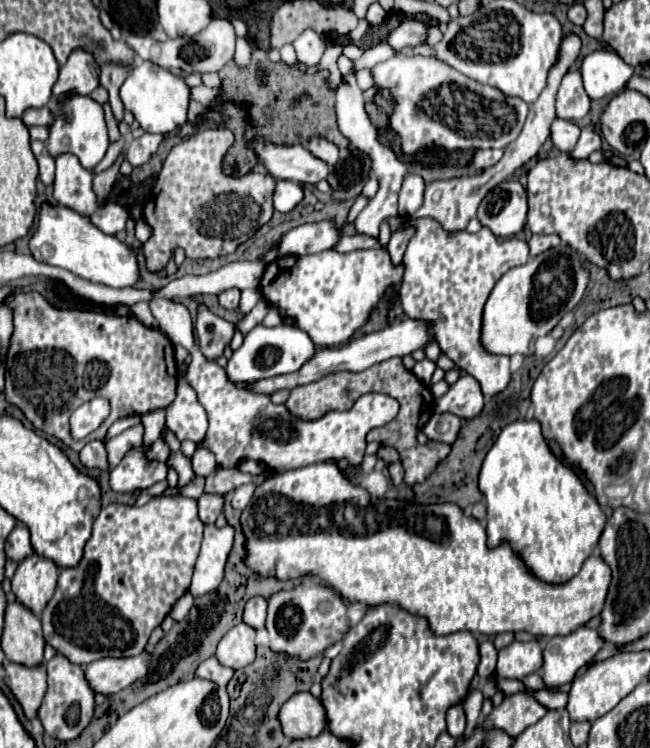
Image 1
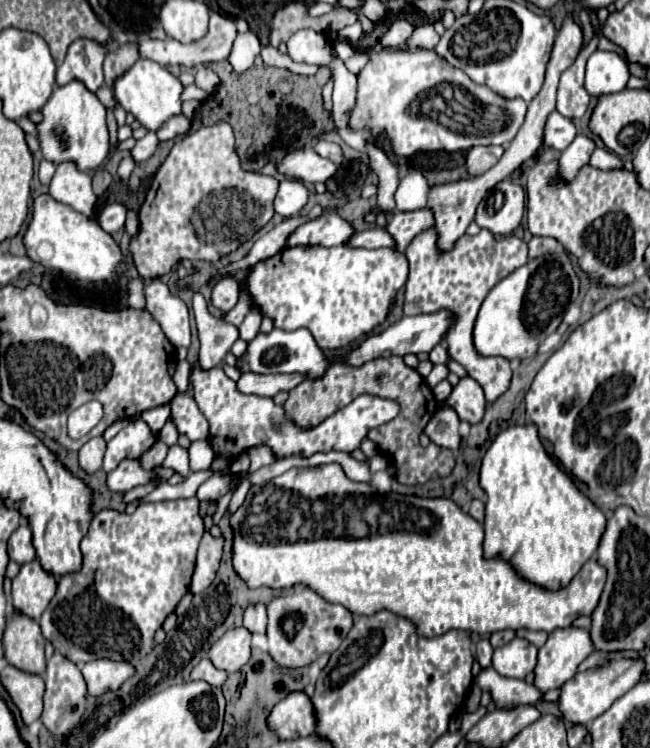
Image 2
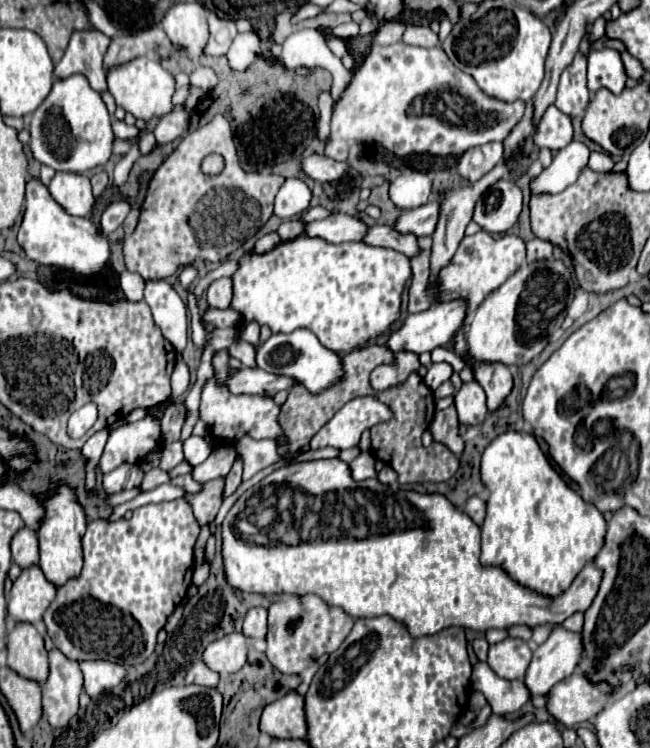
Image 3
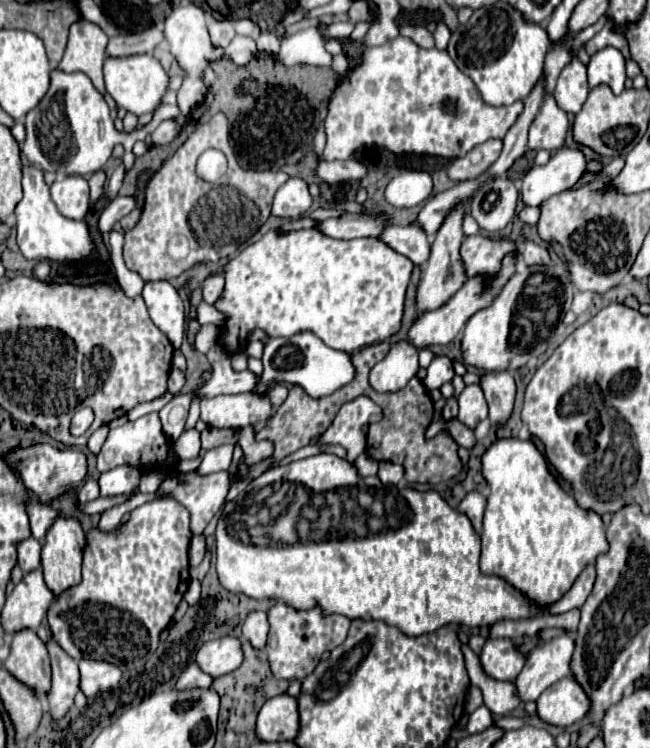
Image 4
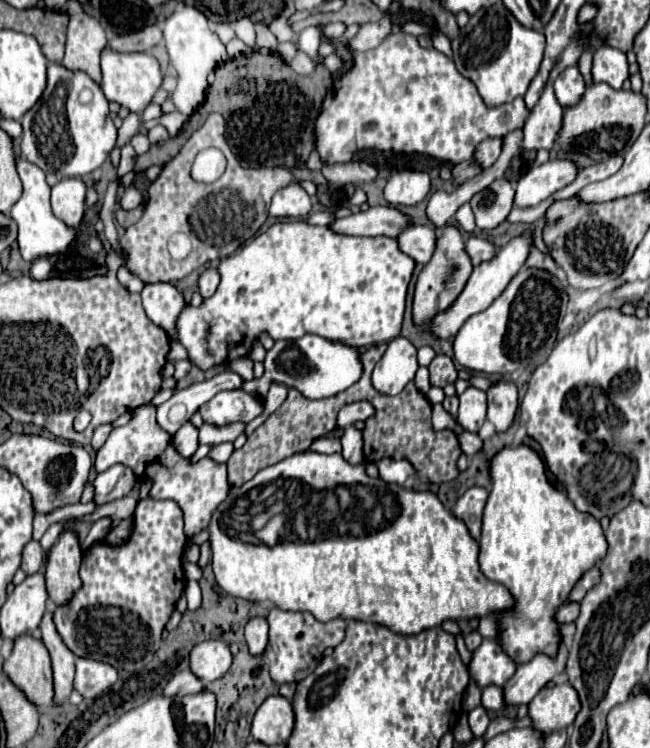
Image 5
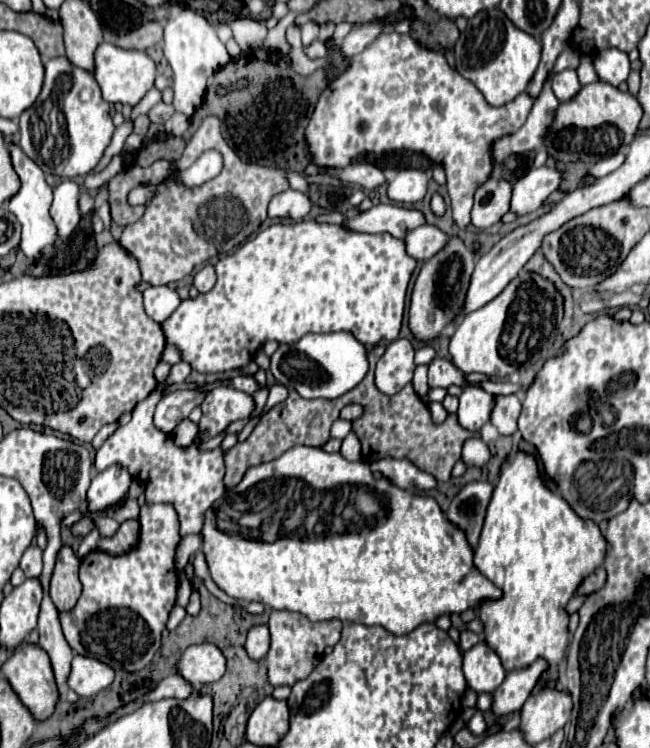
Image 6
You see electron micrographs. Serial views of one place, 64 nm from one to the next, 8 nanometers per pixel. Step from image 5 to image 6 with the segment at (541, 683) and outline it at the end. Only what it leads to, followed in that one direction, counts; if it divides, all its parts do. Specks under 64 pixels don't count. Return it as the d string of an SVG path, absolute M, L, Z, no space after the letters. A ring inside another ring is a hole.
M538 658L532 666L508 672L506 680L494 690L494 706L492 706L492 710L498 716L520 710L524 706L524 700L528 700L534 686L540 682L542 674L548 668L550 668L548 662L544 658Z

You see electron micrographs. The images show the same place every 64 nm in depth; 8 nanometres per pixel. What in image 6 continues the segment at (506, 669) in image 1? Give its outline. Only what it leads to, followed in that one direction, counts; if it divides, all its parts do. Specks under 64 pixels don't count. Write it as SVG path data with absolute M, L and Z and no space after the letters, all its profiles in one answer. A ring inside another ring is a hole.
M482 640L468 652L464 652L464 676L472 690L476 692L494 692L506 678L506 668Z

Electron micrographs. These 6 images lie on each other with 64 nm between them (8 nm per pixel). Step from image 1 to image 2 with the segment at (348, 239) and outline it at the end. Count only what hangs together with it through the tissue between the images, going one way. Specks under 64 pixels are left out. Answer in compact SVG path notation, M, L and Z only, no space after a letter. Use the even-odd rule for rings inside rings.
M368 228L364 232L354 234L346 246L350 248L382 248L382 246L394 246L394 240L390 238L390 234L382 228Z

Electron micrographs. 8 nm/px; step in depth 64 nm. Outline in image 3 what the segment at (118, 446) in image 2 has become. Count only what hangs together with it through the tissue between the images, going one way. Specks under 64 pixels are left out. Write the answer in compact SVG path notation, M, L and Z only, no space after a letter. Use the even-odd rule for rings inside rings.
M146 416L138 422L128 422L112 430L100 460L100 470L106 474L122 462L138 464L156 448L160 448L160 422L156 418Z

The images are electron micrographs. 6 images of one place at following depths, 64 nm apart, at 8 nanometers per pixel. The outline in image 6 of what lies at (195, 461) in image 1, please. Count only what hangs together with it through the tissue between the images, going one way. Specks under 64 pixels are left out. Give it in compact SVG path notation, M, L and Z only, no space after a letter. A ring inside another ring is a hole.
M182 420L170 436L172 436L176 446L190 448L194 444L194 440L198 438L198 426L194 422L190 422L190 420Z

